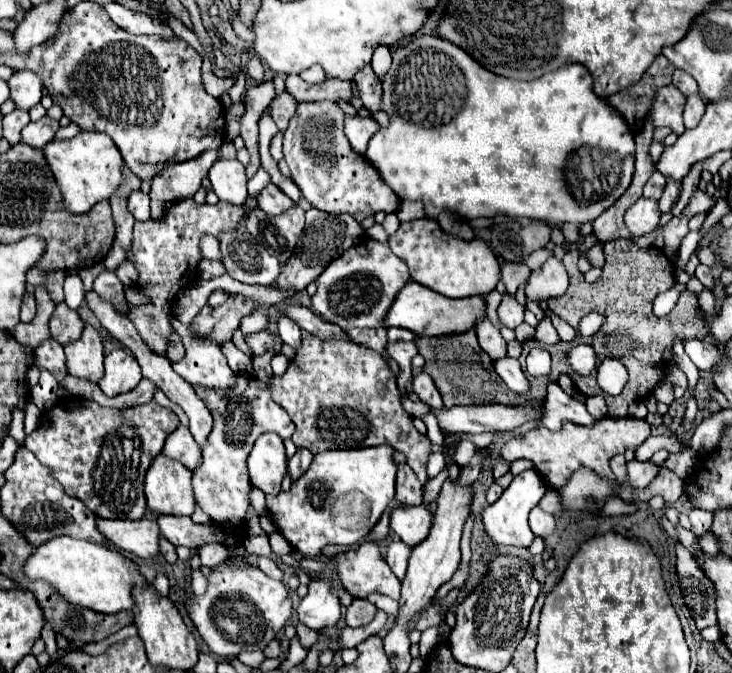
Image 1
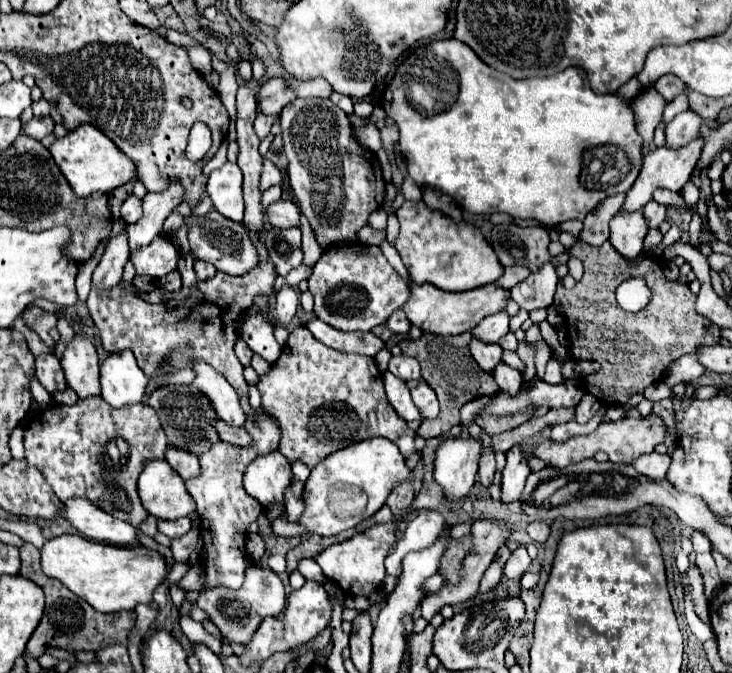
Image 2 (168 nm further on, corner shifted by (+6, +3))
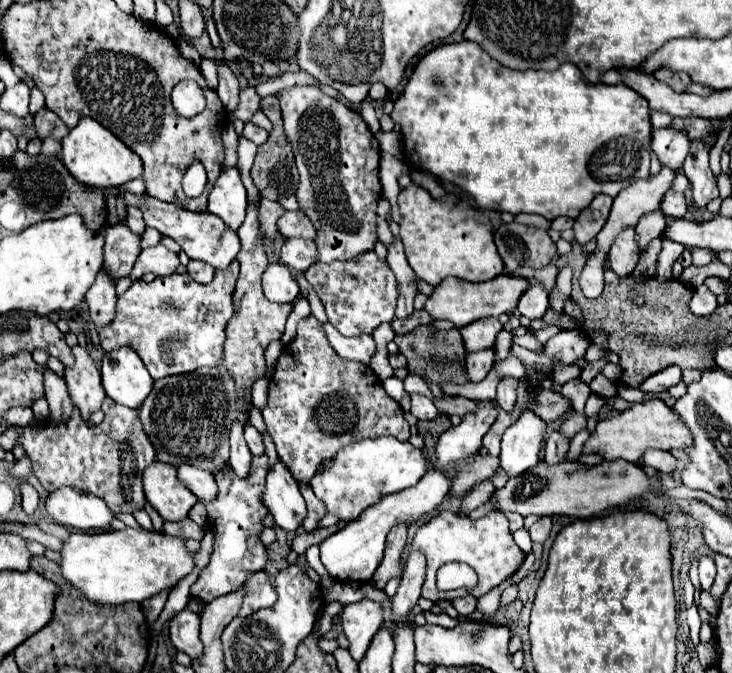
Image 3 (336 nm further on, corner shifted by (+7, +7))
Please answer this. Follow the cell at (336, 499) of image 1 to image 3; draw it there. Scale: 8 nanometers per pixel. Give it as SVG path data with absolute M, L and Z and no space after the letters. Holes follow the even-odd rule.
M390 436L364 438L342 448L326 472L318 472L310 486L314 494L324 502L326 512L338 516L340 520L356 520L366 508L374 506L382 496L400 492L418 484L426 474L426 458L422 450L416 450L410 442L400 442Z

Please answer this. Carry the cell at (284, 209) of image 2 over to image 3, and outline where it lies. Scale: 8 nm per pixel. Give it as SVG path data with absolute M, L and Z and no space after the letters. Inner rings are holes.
M286 210L280 218L278 218L278 230L282 232L282 236L290 238L314 238L314 224L310 222L310 218L306 218L306 214L302 210Z

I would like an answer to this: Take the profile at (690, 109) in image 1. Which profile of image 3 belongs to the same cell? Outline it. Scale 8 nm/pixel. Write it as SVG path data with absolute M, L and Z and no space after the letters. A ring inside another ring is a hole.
M674 126L654 130L652 136L652 150L658 154L658 160L674 170L682 168L682 162L690 154L690 144L692 140L688 138L688 132Z

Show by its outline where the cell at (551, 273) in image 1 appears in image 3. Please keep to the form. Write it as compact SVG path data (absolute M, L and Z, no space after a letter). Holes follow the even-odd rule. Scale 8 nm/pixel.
M530 284L530 288L520 296L516 308L526 318L542 318L548 308L548 292L544 284Z

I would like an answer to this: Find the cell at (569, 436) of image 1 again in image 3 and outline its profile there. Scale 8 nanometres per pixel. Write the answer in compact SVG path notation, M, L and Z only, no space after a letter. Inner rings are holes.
M652 398L640 404L634 404L630 410L618 412L612 418L598 422L596 430L590 434L588 442L582 448L582 454L602 454L606 460L624 458L628 462L638 462L642 452L648 448L672 450L672 448L686 448L690 446L690 432L678 420L672 408L668 408L660 398ZM676 444L676 446L674 446Z

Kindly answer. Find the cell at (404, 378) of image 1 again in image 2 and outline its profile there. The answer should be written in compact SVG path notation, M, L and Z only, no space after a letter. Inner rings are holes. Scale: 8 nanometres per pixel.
M313 318L307 328L311 330L311 334L323 342L329 348L335 348L339 352L347 352L347 354L361 354L361 356L375 356L385 342L379 340L375 334L371 332L339 332L331 326L327 326L325 322L321 322L319 318Z

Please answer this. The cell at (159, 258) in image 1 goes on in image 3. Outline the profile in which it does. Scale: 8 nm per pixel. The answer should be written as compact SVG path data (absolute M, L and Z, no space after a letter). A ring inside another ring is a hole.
M156 244L140 252L130 276L132 280L140 280L146 272L152 272L156 276L168 276L176 270L178 264L180 264L178 254L170 252L164 244Z

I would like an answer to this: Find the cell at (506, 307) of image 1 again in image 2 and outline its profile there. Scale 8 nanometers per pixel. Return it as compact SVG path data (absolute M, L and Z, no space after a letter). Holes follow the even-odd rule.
M497 312L487 316L485 320L479 322L479 326L475 326L471 330L473 338L483 340L485 344L495 344L499 342L499 338L503 338L509 332L509 314L507 312Z

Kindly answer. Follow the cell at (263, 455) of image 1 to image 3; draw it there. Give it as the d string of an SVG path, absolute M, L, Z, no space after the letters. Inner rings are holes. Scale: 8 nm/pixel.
M276 462L266 476L266 486L262 492L262 504L272 514L274 524L286 532L298 530L302 516L306 516L306 504L300 494L298 482L284 462Z

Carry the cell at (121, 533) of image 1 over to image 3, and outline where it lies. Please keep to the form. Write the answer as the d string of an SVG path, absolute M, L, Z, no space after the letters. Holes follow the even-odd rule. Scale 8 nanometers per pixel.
M58 488L58 492L52 492L46 500L46 510L58 524L78 530L110 530L116 518L98 496L78 488Z

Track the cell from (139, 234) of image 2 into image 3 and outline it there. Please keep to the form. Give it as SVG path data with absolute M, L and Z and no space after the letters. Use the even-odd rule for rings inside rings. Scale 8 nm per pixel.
M116 224L106 228L104 240L104 266L116 280L128 276L142 250L142 234L134 234L126 224Z

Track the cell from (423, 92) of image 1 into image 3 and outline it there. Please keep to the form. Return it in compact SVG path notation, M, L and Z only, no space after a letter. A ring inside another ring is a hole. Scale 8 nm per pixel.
M462 40L458 44L444 44L434 50L430 50L426 56L418 60L414 66L408 84L404 92L394 100L394 110L392 110L392 120L402 126L402 142L404 142L404 154L412 156L420 168L426 172L434 174L436 178L456 184L464 192L468 192L478 208L486 210L496 210L496 212L510 212L510 214L520 214L520 212L534 212L544 216L546 220L556 220L558 216L570 216L576 218L598 194L608 194L616 196L622 188L630 186L634 180L646 178L650 172L650 114L648 114L648 104L638 96L632 88L626 84L618 86L608 86L608 84L588 84L580 70L574 64L562 64L554 72L538 72L538 70L524 70L516 72L510 68L500 66L496 60L492 60L478 44Z

